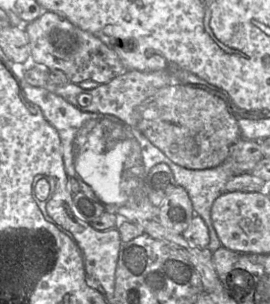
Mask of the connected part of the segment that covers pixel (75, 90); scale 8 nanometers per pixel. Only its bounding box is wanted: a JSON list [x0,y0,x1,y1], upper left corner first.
[45,70,182,128]

